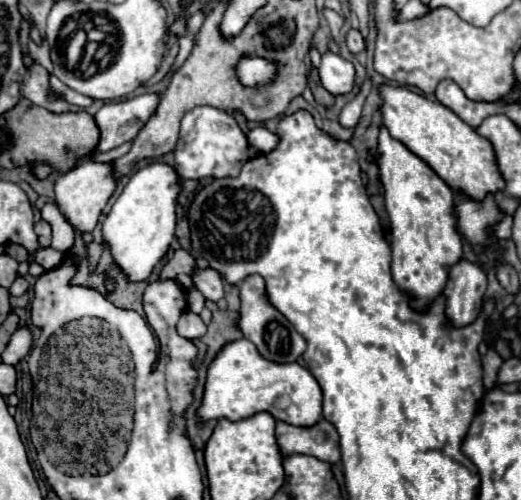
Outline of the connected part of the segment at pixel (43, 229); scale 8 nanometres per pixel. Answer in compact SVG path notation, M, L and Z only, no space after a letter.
M39 220L39 222L35 224L35 232L37 232L37 236L39 236L39 244L41 244L41 246L49 246L49 244L51 244L51 226L49 226L49 222Z

